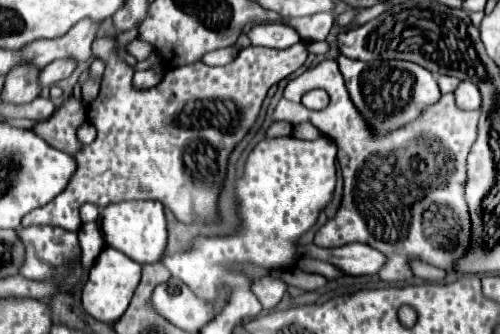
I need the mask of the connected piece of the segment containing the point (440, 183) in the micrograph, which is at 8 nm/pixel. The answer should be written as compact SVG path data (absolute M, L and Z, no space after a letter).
M322 60L314 68L308 68L300 76L288 82L284 88L284 98L296 102L302 98L304 92L312 88L324 88L330 96L330 104L320 110L312 112L300 104L278 102L274 110L274 120L286 120L290 124L312 122L324 136L334 140L338 146L338 162L344 178L342 190L342 204L334 218L330 218L314 236L314 244L322 248L342 246L348 242L362 242L386 256L386 264L378 272L384 282L392 280L410 280L412 270L408 260L418 258L428 264L450 264L450 268L468 252L472 240L472 222L468 214L468 204L464 198L464 184L466 184L466 156L470 146L476 140L476 124L478 124L478 110L460 110L454 104L454 94L444 94L436 104L428 106L416 120L410 124L392 130L384 136L374 136L370 132L364 116L354 108L350 94L344 86L344 78L338 70L334 60Z

